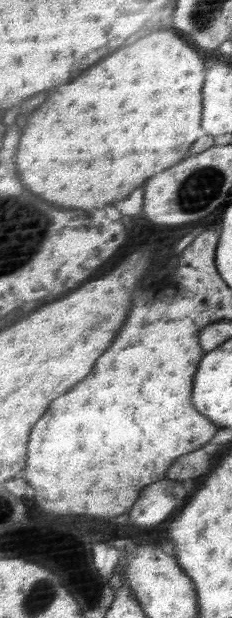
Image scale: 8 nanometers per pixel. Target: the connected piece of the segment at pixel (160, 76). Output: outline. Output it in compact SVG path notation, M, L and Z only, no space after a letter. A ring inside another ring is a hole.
M161 30L155 32L143 40L139 40L137 44L123 48L119 52L115 52L113 56L109 56L107 60L99 62L95 68L91 68L87 74L83 74L79 80L63 86L57 90L57 94L51 98L51 108L49 102L45 106L41 106L35 114L35 118L31 120L31 124L25 130L25 136L21 140L19 146L19 172L23 172L23 182L27 184L27 188L31 188L35 194L43 196L45 200L49 200L51 204L59 204L59 206L67 206L67 208L85 208L85 210L95 210L95 208L105 208L109 204L127 200L137 188L141 188L149 178L165 172L167 168L177 166L181 160L189 158L189 152L193 148L193 144L203 138L203 88L205 88L205 76L207 76L207 66L205 66L205 58L201 56L199 50L195 50L189 42L185 42L179 34L175 34L173 30Z

